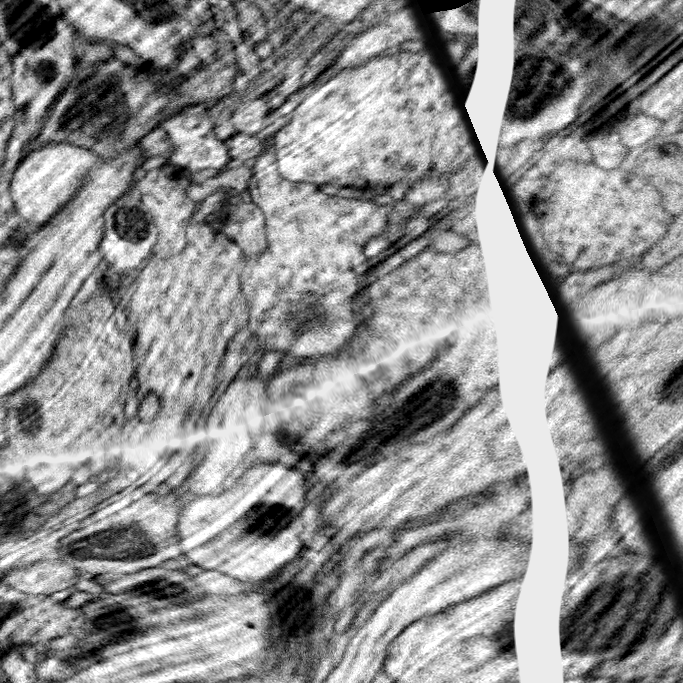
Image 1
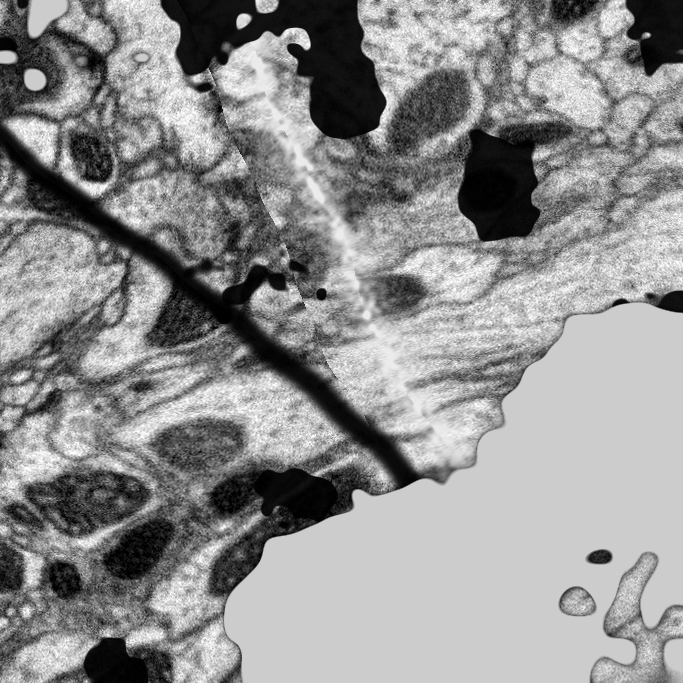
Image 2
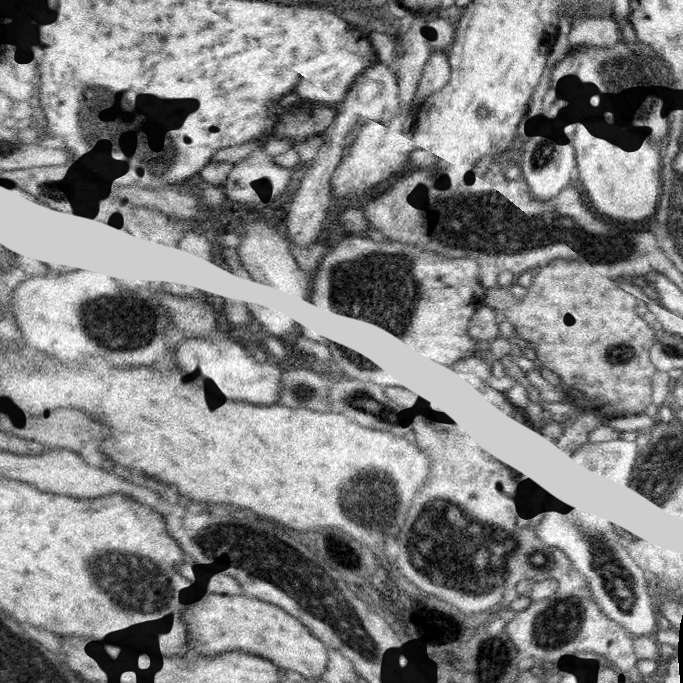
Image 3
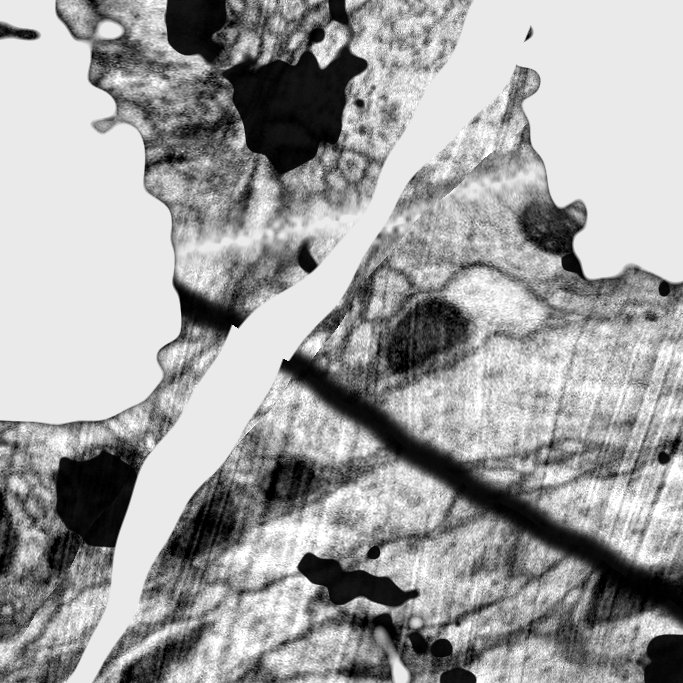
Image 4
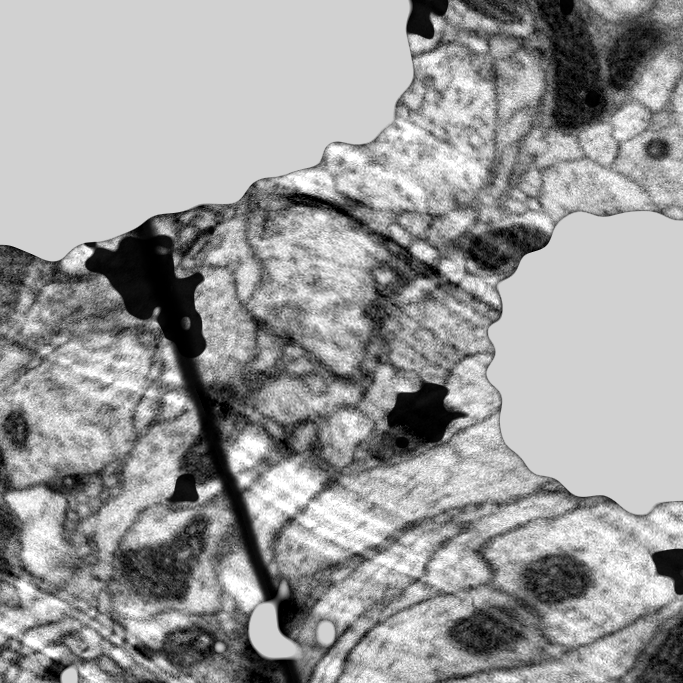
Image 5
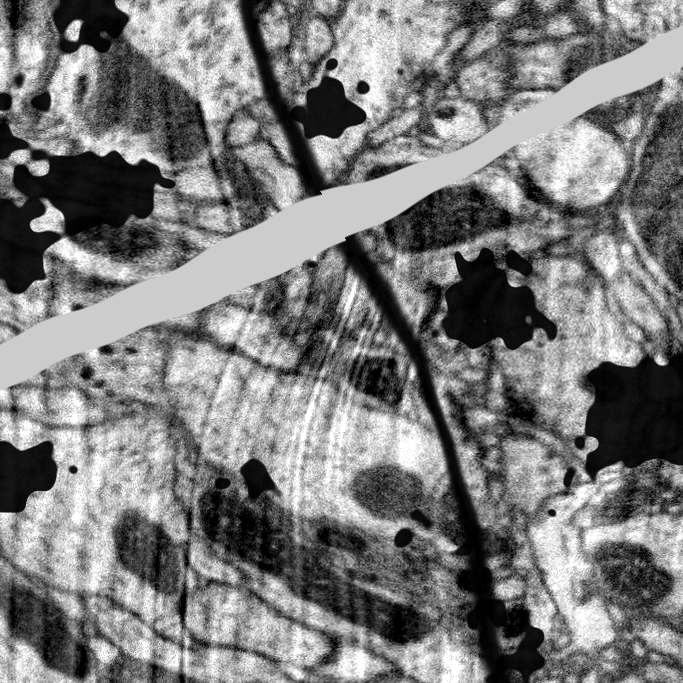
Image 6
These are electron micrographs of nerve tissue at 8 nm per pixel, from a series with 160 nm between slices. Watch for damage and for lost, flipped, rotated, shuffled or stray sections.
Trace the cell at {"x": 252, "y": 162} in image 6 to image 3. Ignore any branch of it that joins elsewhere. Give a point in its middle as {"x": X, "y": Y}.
{"x": 263, "y": 254}

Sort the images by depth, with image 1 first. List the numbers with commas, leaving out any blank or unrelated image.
1, 5, 4, 2, 3, 6

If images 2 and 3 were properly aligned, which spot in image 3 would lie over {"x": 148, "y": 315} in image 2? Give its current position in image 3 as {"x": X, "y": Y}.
{"x": 442, "y": 329}

